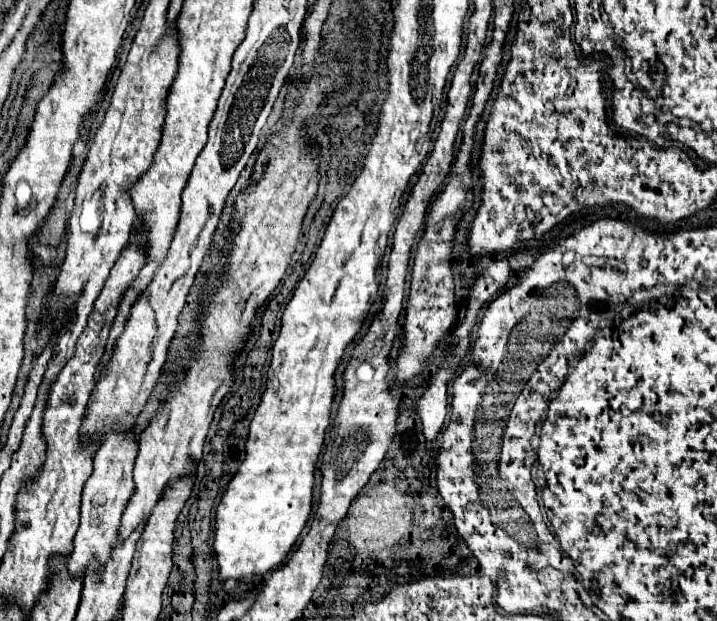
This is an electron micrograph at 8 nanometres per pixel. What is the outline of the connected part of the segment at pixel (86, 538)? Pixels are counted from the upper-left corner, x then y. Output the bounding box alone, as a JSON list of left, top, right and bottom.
[68,433,138,579]

